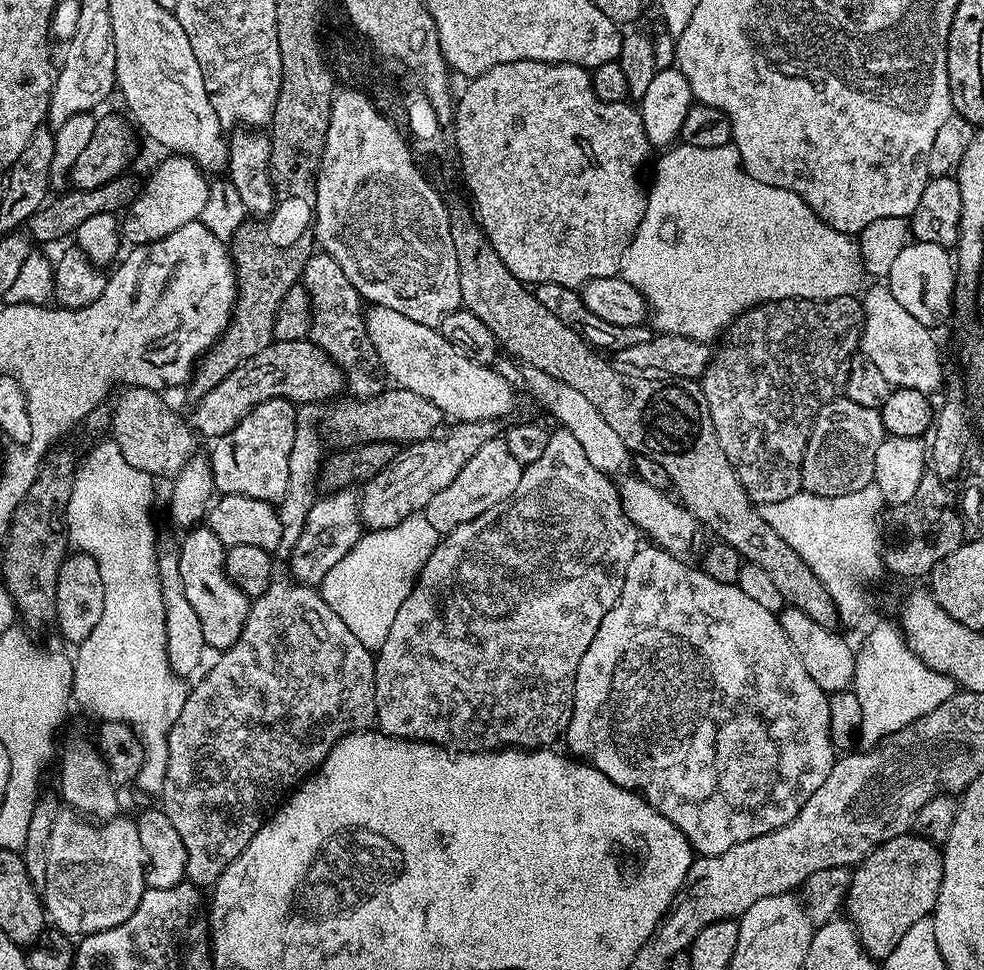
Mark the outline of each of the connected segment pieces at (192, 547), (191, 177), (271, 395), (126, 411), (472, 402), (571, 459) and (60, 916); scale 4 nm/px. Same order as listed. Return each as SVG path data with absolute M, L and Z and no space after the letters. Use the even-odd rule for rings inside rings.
M196 526L187 531L179 541L180 569L182 570L182 586L186 589L186 599L198 614L198 622L202 622L202 638L209 649L223 650L238 642L238 634L242 634L242 626L248 617L250 598L230 582L224 565L225 546L218 534L211 532L206 526Z
M167 155L153 170L145 188L143 185L136 199L125 209L120 222L121 237L132 246L161 240L201 217L209 200L209 190L207 175L192 159L188 156Z
M311 339L298 342L275 341L261 353L242 362L232 374L222 378L214 390L195 401L196 413L190 424L201 437L225 436L254 406L267 400L291 400L297 406L312 404L315 400L331 401L335 392L345 389L346 373L337 361L321 350Z
M129 387L120 396L116 409L110 412L110 438L122 450L122 458L153 478L175 478L197 451L193 429L168 409L165 397L149 388Z
M373 305L365 313L367 334L372 348L376 352L377 363L382 364L392 382L400 388L413 390L438 406L445 417L456 422L482 420L500 420L514 408L514 390L507 378L502 376L495 367L480 364L469 359L467 355L456 348L439 329L423 326L420 322L411 321L404 314L400 314L390 307Z
M561 426L556 430L549 435L542 458L525 467L522 482L518 482L518 490L514 490L510 499L486 510L486 514L478 514L478 518L458 526L441 539L420 571L406 602L402 602L402 607L398 609L398 615L390 626L390 634L386 634L386 642L382 642L375 653L375 723L379 731L387 736L424 740L427 744L439 744L442 748L462 752L490 752L502 748L531 750L552 746L559 736L561 739L567 733L574 710L574 682L578 665L582 663L582 654L586 654L590 642L594 642L594 634L598 634L602 618L606 618L614 602L618 602L626 582L626 566L630 566L630 558L634 558L636 549L641 547L642 536L624 512L617 485L605 473L599 472L590 458L586 458L582 442L578 442L574 434Z
M64 808L52 826L42 903L51 925L70 938L114 929L128 921L148 889L146 857L136 823L122 817L93 824Z

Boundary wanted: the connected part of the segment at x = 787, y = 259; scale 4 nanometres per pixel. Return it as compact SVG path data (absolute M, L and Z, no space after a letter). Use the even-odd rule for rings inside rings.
M739 162L708 165L660 164L656 168L656 181L653 182L652 188L650 184L646 195L648 205L644 217L634 238L626 246L626 254L622 254L619 275L623 276L626 282L630 282L630 286L634 286L638 294L644 296L644 301L650 309L651 323L656 323L657 333L694 338L698 342L708 344L715 341L745 310L758 304L766 304L770 300L833 300L843 296L856 296L865 287L866 273L864 265L860 263L860 250L857 241L849 233L834 230L826 222L818 219L814 210L810 210L810 206L806 206L806 202L802 202L798 194L782 190L778 186L770 186L766 182L758 182L758 178L750 178L744 165Z

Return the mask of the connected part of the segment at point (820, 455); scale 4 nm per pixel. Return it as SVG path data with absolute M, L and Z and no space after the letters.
M845 396L823 404L815 416L803 454L801 489L816 497L834 498L854 494L872 484L874 459L886 435L879 409L861 406Z

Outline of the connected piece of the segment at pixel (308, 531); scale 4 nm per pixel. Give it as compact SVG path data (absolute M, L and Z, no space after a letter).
M336 490L324 495L317 499L310 510L302 538L298 538L291 556L286 560L292 579L301 584L323 585L326 574L330 574L330 569L338 566L342 558L346 558L346 554L360 541L362 535L357 493L352 490Z

